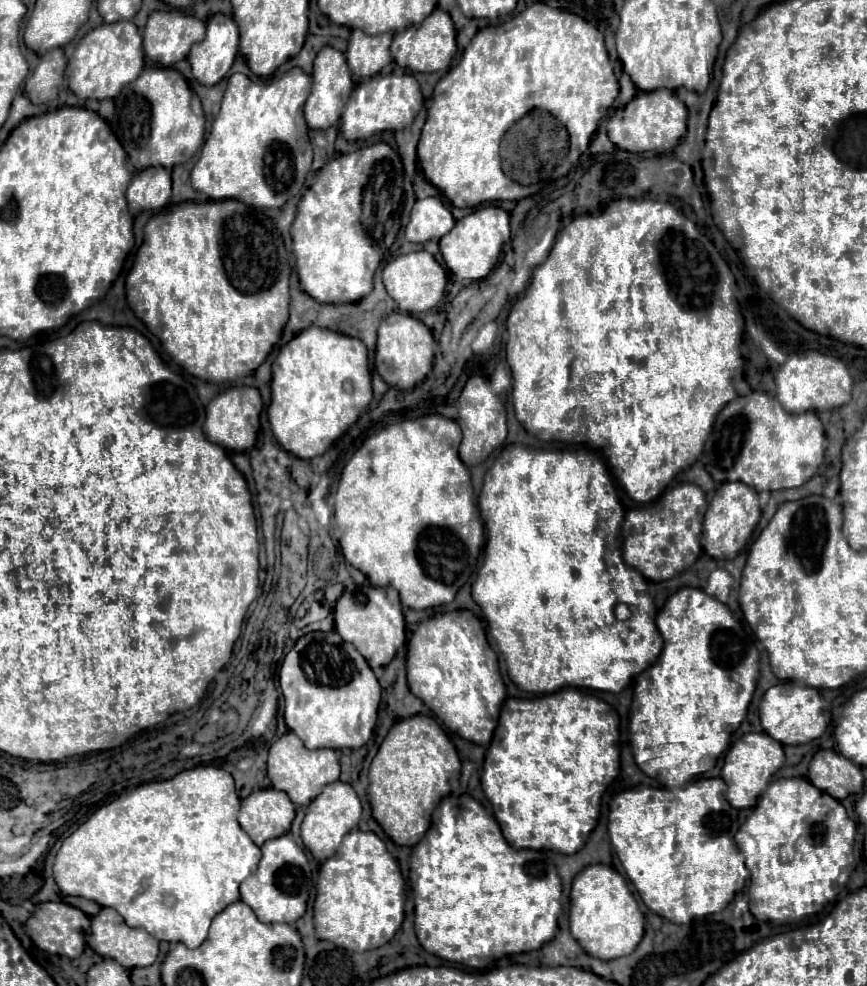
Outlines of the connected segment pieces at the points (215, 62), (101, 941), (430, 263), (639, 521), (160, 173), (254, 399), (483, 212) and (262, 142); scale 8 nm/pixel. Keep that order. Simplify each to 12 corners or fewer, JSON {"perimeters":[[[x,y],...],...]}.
{"perimeters":[[[230,15],[206,21],[188,61],[202,85],[216,85],[238,53]],[[120,913],[92,917],[88,945],[122,967],[148,967],[158,941]],[[424,249],[382,271],[400,311],[424,313],[440,303],[444,267]],[[698,485],[628,511],[622,557],[648,581],[702,553]],[[170,171],[134,175],[126,199],[132,215],[162,209],[172,197]],[[234,387],[206,407],[208,441],[248,451],[258,433],[260,391]],[[485,204],[440,239],[446,269],[484,279],[510,239],[510,215]],[[300,67],[230,75],[192,169],[214,201],[298,195],[312,165]]]}

